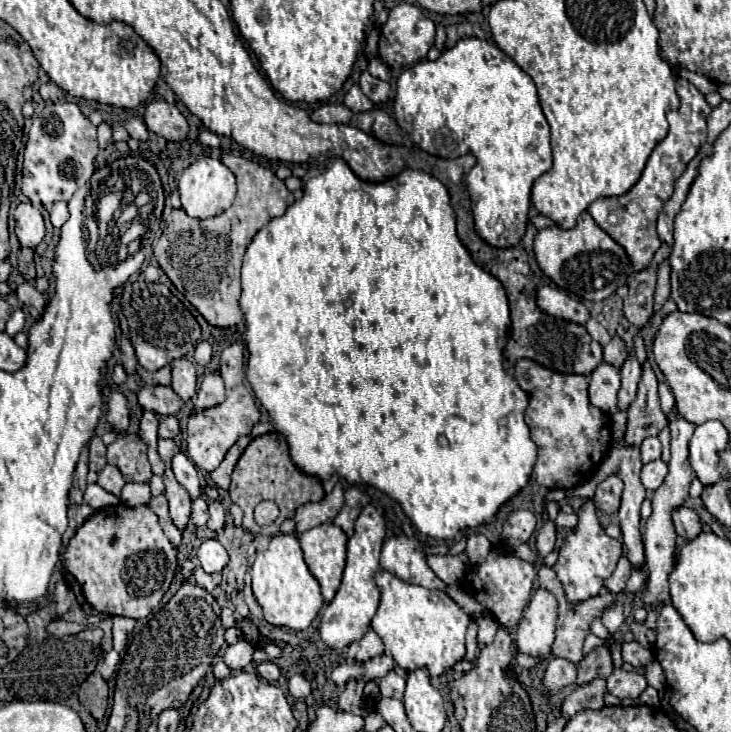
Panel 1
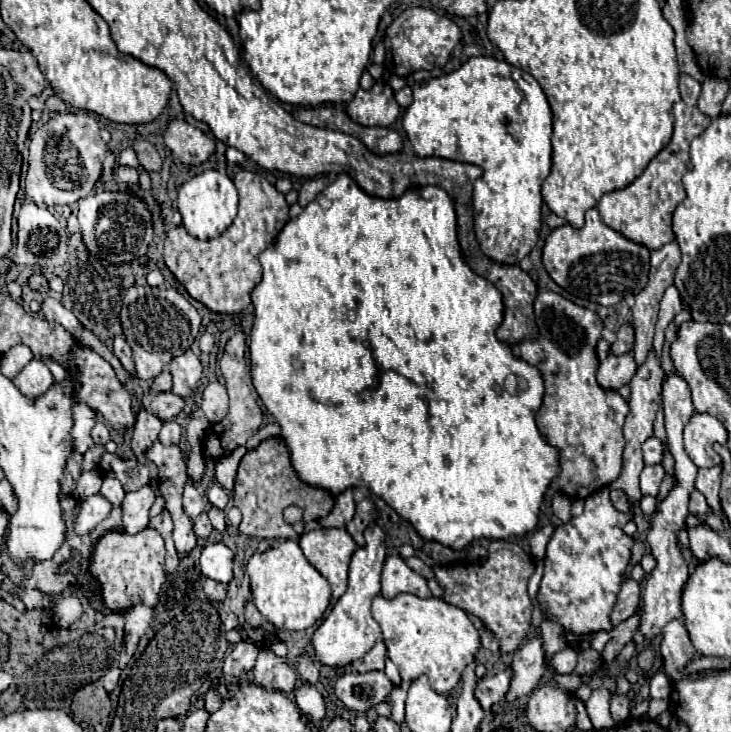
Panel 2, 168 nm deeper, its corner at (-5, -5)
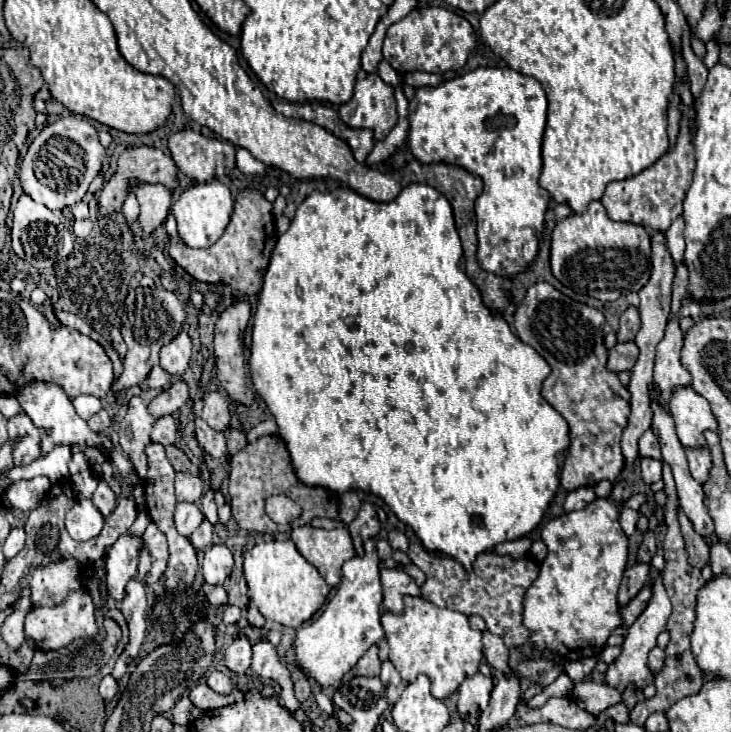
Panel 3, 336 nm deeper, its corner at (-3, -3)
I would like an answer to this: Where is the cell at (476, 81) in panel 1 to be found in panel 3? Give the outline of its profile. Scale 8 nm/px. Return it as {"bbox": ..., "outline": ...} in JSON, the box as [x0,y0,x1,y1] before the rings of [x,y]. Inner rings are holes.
{"bbox":[409,67,549,277],"outline":[[[477,67],[437,87],[421,87],[409,103],[409,151],[421,163],[459,165],[483,179],[483,191],[475,201],[477,261],[481,269],[501,277],[521,273],[535,257],[549,193],[539,187],[543,169],[541,143],[547,125],[547,97],[535,77],[521,75],[511,67]]]}

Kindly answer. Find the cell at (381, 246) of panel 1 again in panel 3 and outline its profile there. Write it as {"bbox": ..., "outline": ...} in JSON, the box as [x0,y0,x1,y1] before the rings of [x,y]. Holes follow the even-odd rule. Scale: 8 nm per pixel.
{"bbox":[249,185,569,569],"outline":[[[409,185],[405,187],[397,199],[389,201],[389,203],[375,203],[375,201],[369,201],[361,195],[357,195],[355,191],[351,191],[349,187],[337,187],[333,193],[321,193],[321,191],[313,191],[297,209],[289,229],[277,239],[277,245],[271,253],[271,261],[269,261],[269,267],[267,267],[267,273],[265,273],[265,283],[263,283],[263,289],[259,293],[259,303],[257,303],[257,311],[255,311],[255,319],[253,319],[253,339],[251,339],[251,357],[249,357],[249,373],[251,373],[251,381],[253,381],[253,387],[257,389],[257,393],[261,395],[261,399],[267,403],[269,411],[273,413],[277,425],[279,425],[279,435],[283,437],[287,449],[289,449],[289,455],[291,455],[291,461],[293,461],[293,467],[295,467],[295,473],[297,477],[305,483],[305,485],[317,485],[317,487],[325,487],[333,493],[345,493],[349,489],[361,489],[361,491],[367,491],[367,493],[373,493],[377,497],[381,497],[391,509],[393,513],[399,517],[399,521],[407,523],[413,527],[413,531],[417,533],[417,537],[423,541],[423,547],[427,551],[441,551],[449,557],[453,557],[455,561],[459,561],[465,569],[471,569],[471,563],[475,561],[475,557],[487,549],[491,549],[493,545],[501,543],[501,541],[513,541],[513,539],[519,539],[523,535],[527,535],[529,531],[533,531],[541,519],[543,519],[543,513],[547,509],[547,505],[551,503],[557,487],[559,487],[559,471],[561,471],[561,463],[559,463],[559,457],[563,453],[567,453],[569,449],[569,429],[567,429],[567,421],[543,399],[541,395],[541,385],[543,381],[547,379],[551,367],[547,365],[547,361],[529,345],[521,343],[509,329],[507,321],[497,315],[497,319],[493,317],[493,313],[485,307],[481,295],[479,295],[479,289],[471,283],[471,279],[463,273],[461,269],[461,257],[463,257],[463,249],[461,249],[461,241],[459,241],[459,235],[457,235],[457,229],[455,229],[455,221],[453,221],[453,209],[449,205],[449,201],[431,185]]]}

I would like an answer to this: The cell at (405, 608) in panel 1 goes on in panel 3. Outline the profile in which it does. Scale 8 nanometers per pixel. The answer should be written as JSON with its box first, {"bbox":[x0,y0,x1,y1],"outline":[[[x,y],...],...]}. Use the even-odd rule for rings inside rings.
{"bbox":[381,595,483,699],"outline":[[[407,595],[403,601],[403,613],[381,613],[381,625],[389,643],[389,661],[407,683],[415,681],[419,673],[427,675],[431,681],[431,695],[435,699],[445,699],[457,691],[463,679],[477,673],[483,657],[481,633],[469,627],[469,621],[463,613],[441,609],[423,597]]]}

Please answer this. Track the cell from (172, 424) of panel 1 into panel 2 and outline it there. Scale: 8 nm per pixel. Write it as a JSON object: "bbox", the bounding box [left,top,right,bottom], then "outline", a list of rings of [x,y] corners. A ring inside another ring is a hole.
{"bbox":[159,421,181,445],"outline":[[[165,421],[163,429],[159,431],[159,441],[163,445],[177,445],[181,439],[181,427],[177,421]]]}

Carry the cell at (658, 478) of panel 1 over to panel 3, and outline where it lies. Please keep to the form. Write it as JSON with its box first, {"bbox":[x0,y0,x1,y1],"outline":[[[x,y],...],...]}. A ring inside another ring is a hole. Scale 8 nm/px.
{"bbox":[641,459,661,485],"outline":[[[641,459],[641,479],[645,485],[653,485],[661,479],[661,461]]]}

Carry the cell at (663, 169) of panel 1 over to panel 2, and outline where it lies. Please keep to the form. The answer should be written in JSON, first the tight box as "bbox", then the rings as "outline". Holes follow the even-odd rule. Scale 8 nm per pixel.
{"bbox":[597,73,711,251],"outline":[[[683,73],[681,75],[681,101],[673,105],[673,117],[675,117],[673,139],[657,157],[653,157],[653,161],[647,165],[647,169],[631,185],[605,193],[597,203],[597,209],[603,217],[603,221],[611,229],[619,231],[621,235],[629,237],[631,241],[637,241],[637,243],[649,247],[651,251],[661,247],[663,243],[669,243],[675,239],[675,233],[671,229],[671,215],[673,215],[675,207],[685,199],[685,189],[683,189],[681,179],[687,173],[689,143],[693,141],[693,137],[701,135],[705,131],[705,125],[709,125],[709,121],[711,121],[707,115],[697,111],[699,93],[701,93],[701,83],[697,83],[693,77]]]}

